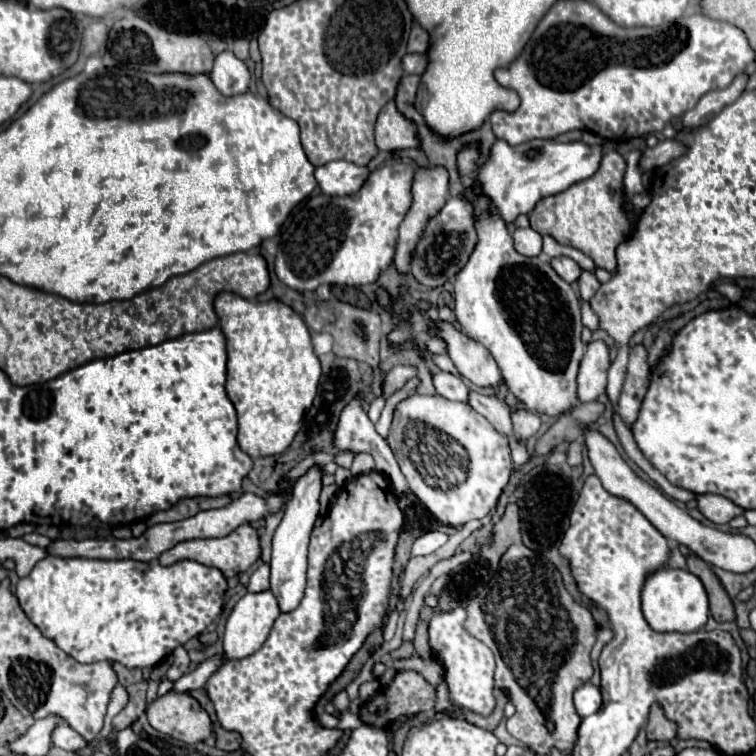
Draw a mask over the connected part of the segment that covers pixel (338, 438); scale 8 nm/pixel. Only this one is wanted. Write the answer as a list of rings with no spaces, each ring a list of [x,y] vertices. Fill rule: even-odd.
[[[354,396],[340,412],[340,418],[338,418],[338,424],[336,424],[336,430],[334,430],[334,446],[338,450],[348,450],[348,452],[368,452],[374,456],[376,460],[376,470],[382,472],[388,480],[390,480],[390,488],[394,488],[396,494],[404,494],[408,490],[408,484],[398,468],[398,462],[394,458],[394,454],[390,452],[390,446],[388,442],[378,436],[378,432],[374,430],[374,424],[370,422],[370,418],[366,416],[366,412],[362,410],[362,402],[360,402],[360,396]]]

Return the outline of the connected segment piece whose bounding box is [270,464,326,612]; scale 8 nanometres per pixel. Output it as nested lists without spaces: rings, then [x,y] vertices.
[[[314,464],[304,476],[300,476],[290,492],[290,500],[284,510],[284,518],[280,526],[276,528],[274,540],[272,540],[272,560],[270,560],[270,590],[276,596],[280,610],[290,612],[294,610],[302,596],[304,596],[304,586],[306,586],[306,554],[308,554],[308,540],[310,532],[314,528],[314,522],[318,518],[318,496],[322,490],[322,476],[326,474],[324,466]]]

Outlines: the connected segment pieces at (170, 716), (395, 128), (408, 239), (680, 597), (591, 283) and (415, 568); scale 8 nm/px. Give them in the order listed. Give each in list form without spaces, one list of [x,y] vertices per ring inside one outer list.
[[[168,692],[150,704],[146,714],[156,730],[188,744],[202,742],[212,734],[208,712],[190,694]]]
[[[392,100],[378,114],[378,120],[374,124],[374,138],[378,150],[386,152],[408,150],[418,146],[416,126],[396,110]]]
[[[420,168],[414,176],[414,202],[400,224],[400,238],[396,246],[396,268],[398,272],[408,272],[410,256],[414,254],[414,244],[418,244],[418,236],[426,226],[426,220],[442,208],[442,200],[446,200],[448,192],[448,172],[444,168]]]
[[[660,568],[646,576],[642,586],[642,612],[656,632],[696,632],[708,620],[708,596],[698,576],[680,568]]]
[[[582,270],[580,278],[578,278],[578,284],[580,284],[580,296],[582,296],[582,300],[590,300],[590,296],[600,286],[600,282],[596,280],[596,276],[592,272],[588,272],[588,270]]]
[[[440,548],[440,550],[434,552],[434,554],[428,554],[428,556],[414,556],[414,558],[410,558],[408,564],[406,564],[404,580],[402,580],[402,590],[400,590],[402,598],[406,598],[406,596],[410,594],[412,586],[416,584],[416,580],[418,580],[420,576],[424,576],[424,574],[426,574],[438,560],[448,558],[450,554],[452,554],[452,550],[448,550],[448,548]]]

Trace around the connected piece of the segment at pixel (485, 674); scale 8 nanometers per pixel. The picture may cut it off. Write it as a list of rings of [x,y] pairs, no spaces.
[[[454,608],[448,614],[436,614],[430,620],[428,634],[430,634],[430,648],[432,652],[438,654],[446,668],[446,682],[450,688],[450,698],[466,708],[470,708],[476,714],[490,716],[494,710],[494,654],[486,644],[480,640],[474,640],[466,630],[464,630],[464,620],[466,620],[466,610],[464,608]]]

